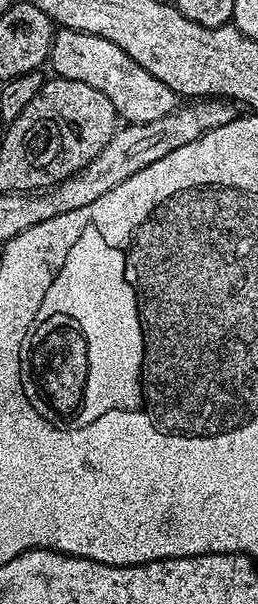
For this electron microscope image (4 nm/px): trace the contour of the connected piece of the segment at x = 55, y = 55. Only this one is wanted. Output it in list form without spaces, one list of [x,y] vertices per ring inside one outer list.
[[[68,27],[56,30],[51,42],[49,67],[55,70],[52,72],[60,79],[85,81],[85,85],[101,89],[101,93],[113,101],[116,116],[127,123],[157,121],[157,117],[165,117],[177,106],[177,96],[169,85],[157,81],[149,69],[141,69],[141,65],[137,65],[129,53],[117,49],[113,41],[105,41],[105,37],[81,33]]]

